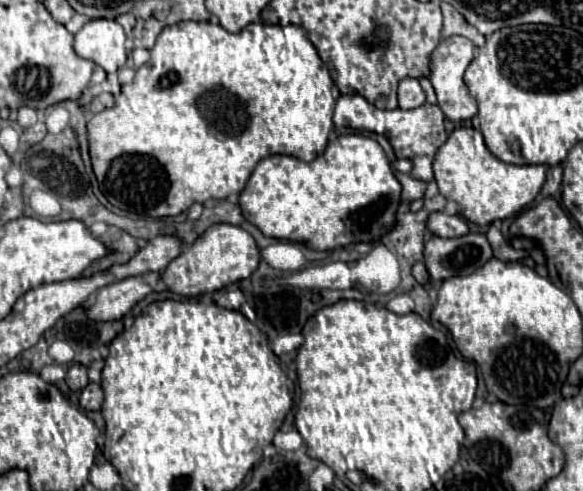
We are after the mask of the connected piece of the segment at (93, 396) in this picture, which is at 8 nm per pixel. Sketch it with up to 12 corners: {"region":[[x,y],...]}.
{"region":[[90,382],[80,392],[84,410],[100,410],[104,402],[102,388]]}

